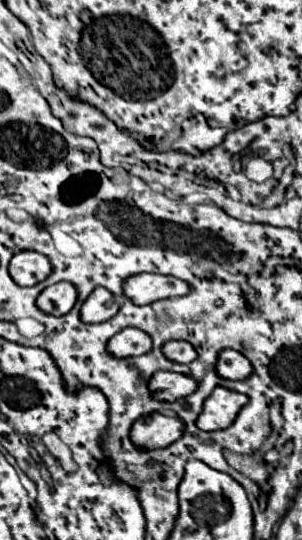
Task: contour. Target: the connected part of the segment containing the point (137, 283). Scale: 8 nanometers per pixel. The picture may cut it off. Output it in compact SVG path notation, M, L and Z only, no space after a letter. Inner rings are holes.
M138 274L126 280L124 292L134 304L150 304L154 300L186 296L190 292L190 284L164 274Z

